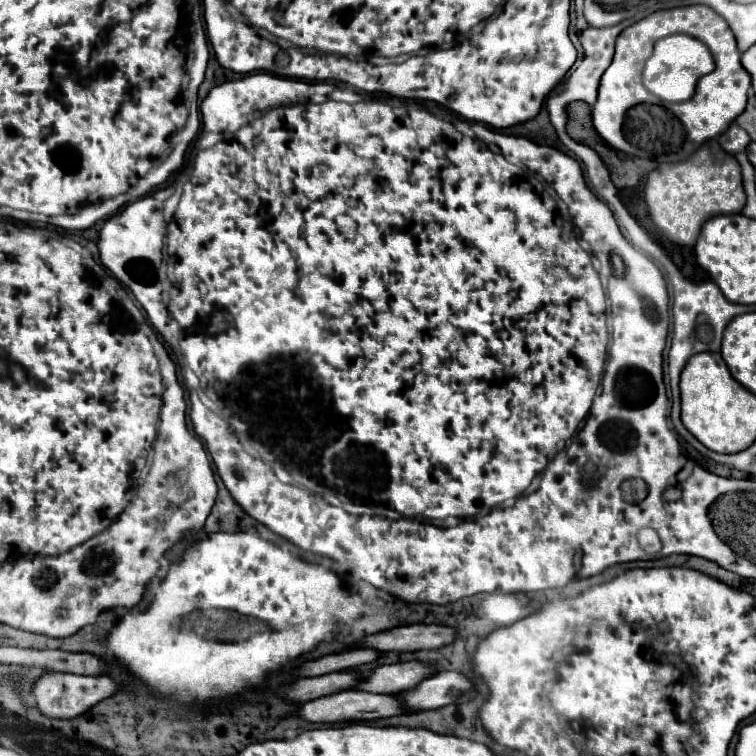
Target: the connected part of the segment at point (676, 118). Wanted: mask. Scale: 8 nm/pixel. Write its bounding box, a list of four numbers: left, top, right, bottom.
[592,5,750,161]

